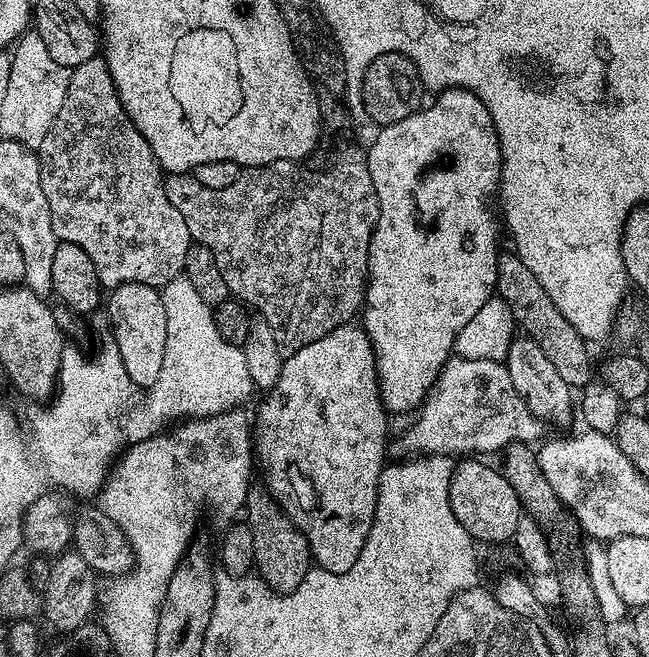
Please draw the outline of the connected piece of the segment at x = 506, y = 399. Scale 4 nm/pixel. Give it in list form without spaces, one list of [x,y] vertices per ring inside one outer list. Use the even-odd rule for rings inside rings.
[[[458,355],[449,356],[446,363],[444,363],[444,368],[440,371],[440,376],[436,380],[436,385],[432,387],[432,391],[428,393],[428,399],[424,401],[422,407],[419,409],[416,421],[409,426],[404,432],[404,437],[396,444],[397,457],[408,458],[413,454],[423,454],[426,456],[450,456],[453,458],[468,458],[473,454],[484,454],[480,452],[496,452],[499,453],[501,450],[508,447],[509,444],[526,444],[531,445],[532,440],[539,441],[546,431],[546,425],[544,421],[539,420],[537,416],[532,413],[530,406],[522,398],[522,394],[518,394],[518,390],[514,390],[514,382],[510,382],[510,374],[508,373],[507,363],[498,360],[483,360],[482,358],[462,358]]]

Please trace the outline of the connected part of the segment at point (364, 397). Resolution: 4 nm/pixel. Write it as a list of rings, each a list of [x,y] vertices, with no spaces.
[[[355,323],[343,324],[330,330],[330,334],[318,338],[318,342],[310,342],[310,346],[302,346],[302,350],[298,350],[293,356],[284,357],[282,374],[265,396],[268,397],[261,402],[256,416],[254,412],[254,452],[258,457],[259,467],[261,464],[268,471],[266,487],[273,498],[280,503],[281,510],[287,514],[290,522],[294,522],[294,526],[298,526],[300,533],[308,540],[307,549],[311,559],[328,572],[348,572],[354,566],[354,562],[358,562],[358,554],[362,554],[362,546],[370,534],[370,526],[376,509],[376,495],[380,489],[380,475],[386,467],[384,447],[388,444],[390,416],[380,397],[380,383],[376,377],[376,359],[370,338],[364,332],[363,327]]]

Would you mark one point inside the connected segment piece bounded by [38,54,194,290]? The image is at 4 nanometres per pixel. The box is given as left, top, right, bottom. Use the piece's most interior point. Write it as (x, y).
(106, 191)

